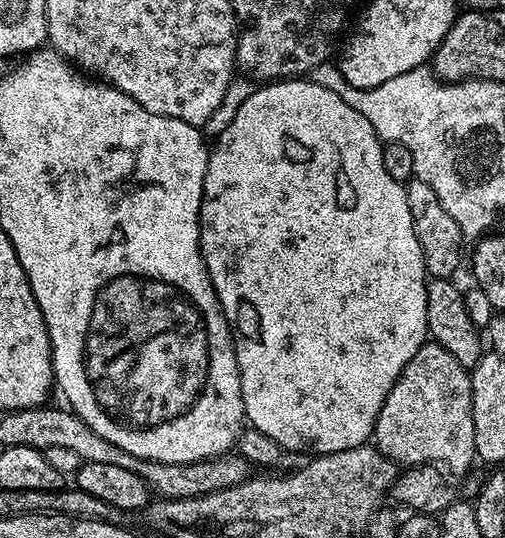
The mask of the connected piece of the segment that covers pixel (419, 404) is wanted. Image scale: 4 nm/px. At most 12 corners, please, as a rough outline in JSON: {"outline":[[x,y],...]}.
{"outline":[[425,342],[374,422],[402,468],[475,465],[470,370]]}

